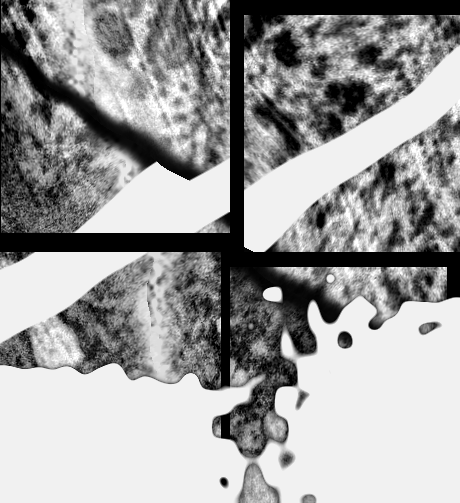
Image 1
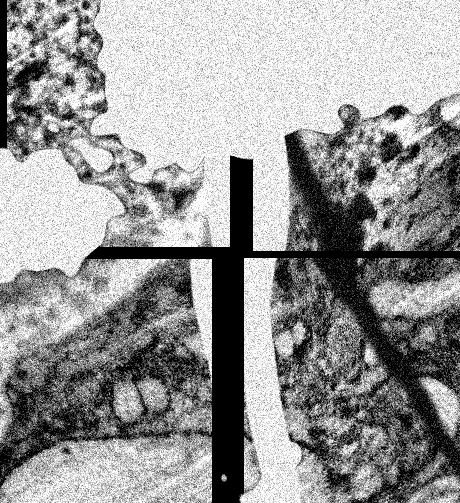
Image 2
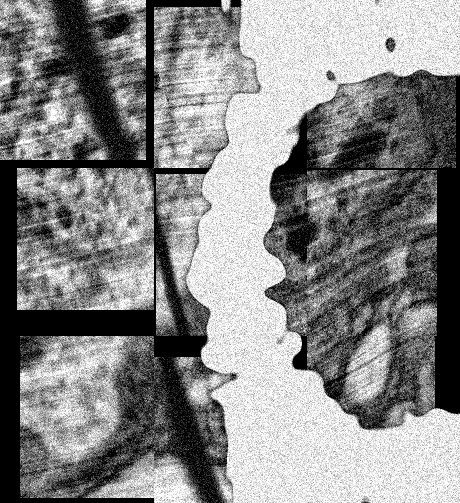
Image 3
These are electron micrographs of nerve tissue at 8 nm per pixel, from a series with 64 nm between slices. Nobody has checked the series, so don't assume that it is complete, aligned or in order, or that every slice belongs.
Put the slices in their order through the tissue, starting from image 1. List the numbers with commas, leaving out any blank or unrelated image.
1, 3, 2

